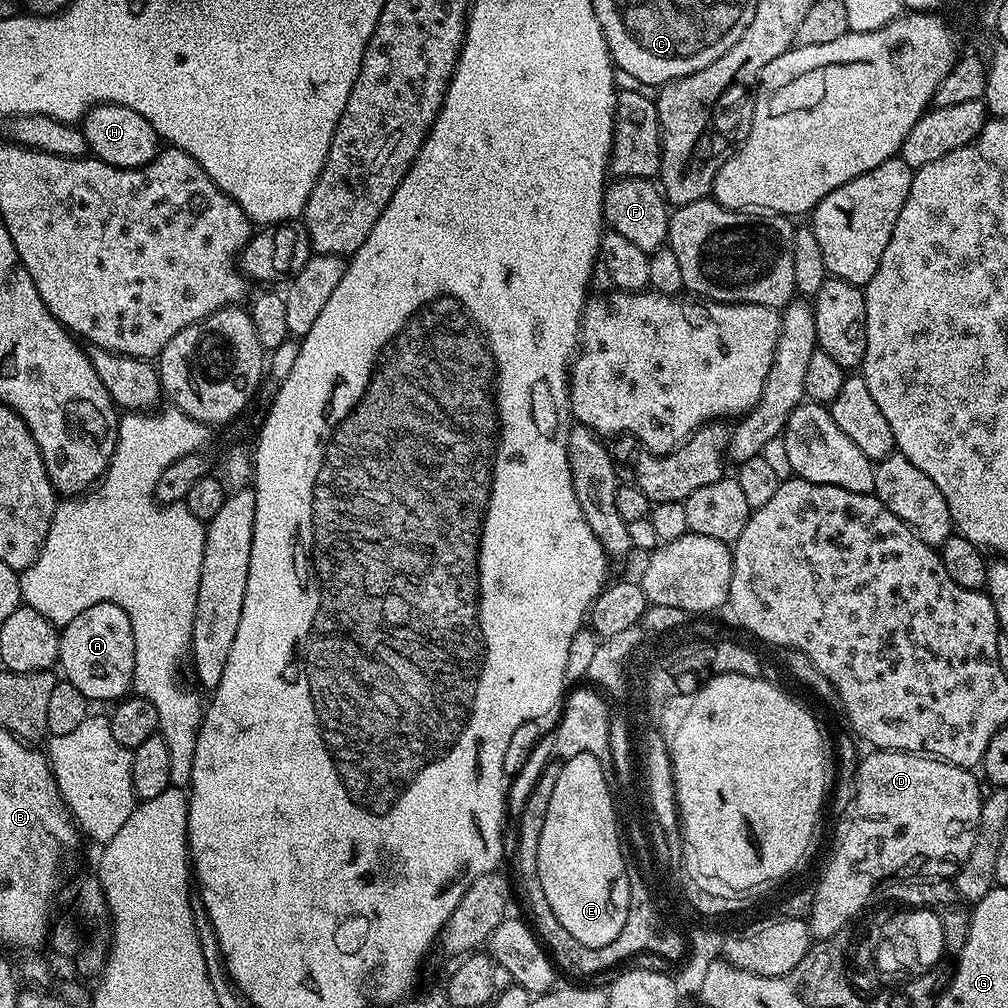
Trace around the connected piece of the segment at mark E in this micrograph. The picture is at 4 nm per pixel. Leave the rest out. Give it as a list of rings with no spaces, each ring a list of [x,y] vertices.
[[[576,761],[564,768],[560,781],[556,784],[556,796],[552,796],[552,808],[546,809],[546,823],[542,826],[542,839],[538,842],[538,879],[554,910],[554,918],[562,922],[564,929],[578,942],[584,944],[604,944],[604,940],[614,942],[622,934],[624,908],[629,908],[628,880],[624,880],[622,853],[616,852],[616,832],[614,830],[614,806],[608,805],[606,782],[602,782],[602,770],[587,761]]]

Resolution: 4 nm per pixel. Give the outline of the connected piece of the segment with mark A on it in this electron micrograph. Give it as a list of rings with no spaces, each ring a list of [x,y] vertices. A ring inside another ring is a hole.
[[[102,602],[82,610],[78,618],[67,621],[59,629],[59,671],[63,679],[69,680],[89,702],[96,700],[119,701],[129,695],[134,674],[134,630],[130,618],[122,606]]]

